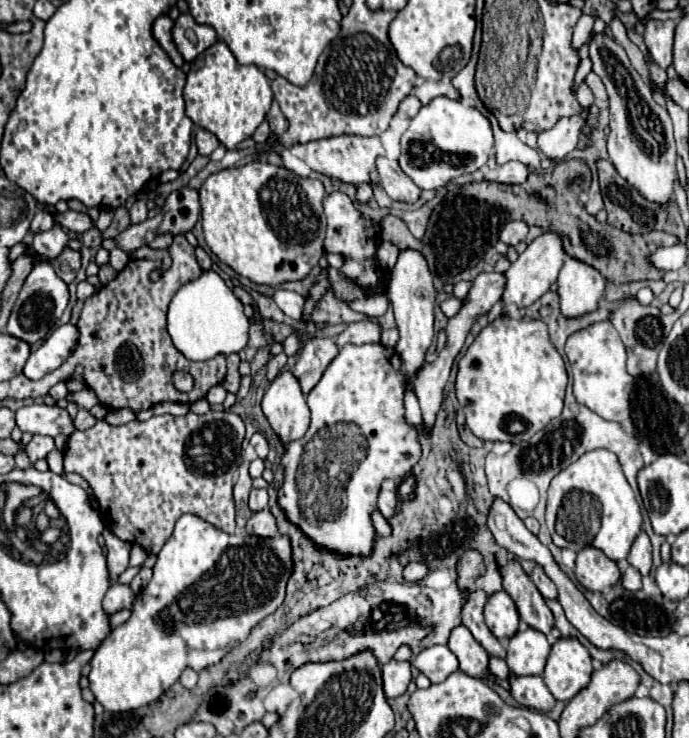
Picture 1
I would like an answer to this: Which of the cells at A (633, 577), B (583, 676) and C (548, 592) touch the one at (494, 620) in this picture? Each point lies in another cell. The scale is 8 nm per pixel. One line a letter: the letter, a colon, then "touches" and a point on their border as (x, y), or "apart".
A: apart
B: apart
C: apart

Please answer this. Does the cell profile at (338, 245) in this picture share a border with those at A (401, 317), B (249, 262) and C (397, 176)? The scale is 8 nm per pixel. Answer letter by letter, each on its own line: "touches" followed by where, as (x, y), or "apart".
A: touches (386, 281)
B: touches (326, 221)
C: apart

